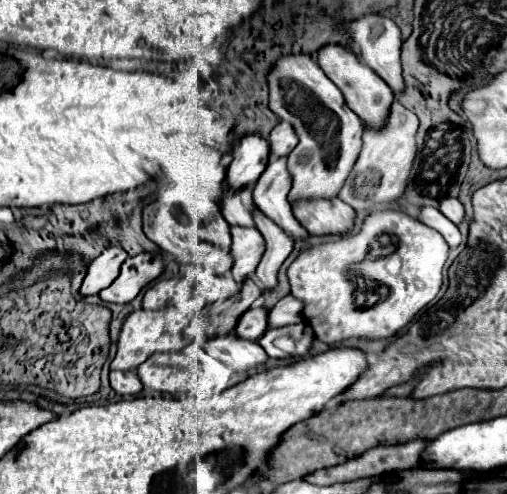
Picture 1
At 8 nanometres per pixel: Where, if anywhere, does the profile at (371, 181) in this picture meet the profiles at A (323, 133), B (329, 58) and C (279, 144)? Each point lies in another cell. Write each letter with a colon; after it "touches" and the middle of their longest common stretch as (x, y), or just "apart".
A: touches (355, 161)
B: touches (387, 120)
C: apart

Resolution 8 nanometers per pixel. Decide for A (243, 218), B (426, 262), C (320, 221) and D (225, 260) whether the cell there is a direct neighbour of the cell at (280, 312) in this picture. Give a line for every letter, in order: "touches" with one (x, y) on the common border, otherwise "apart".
A: apart
B: touches (303, 305)
C: apart
D: apart

